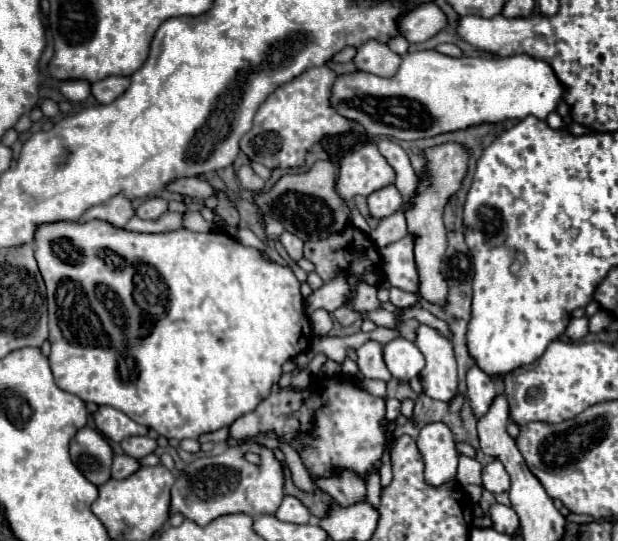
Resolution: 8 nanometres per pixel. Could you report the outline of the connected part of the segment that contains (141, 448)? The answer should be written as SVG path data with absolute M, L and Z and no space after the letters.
M127 437L121 441L121 447L127 455L141 459L141 457L145 457L157 449L157 441L151 437Z

